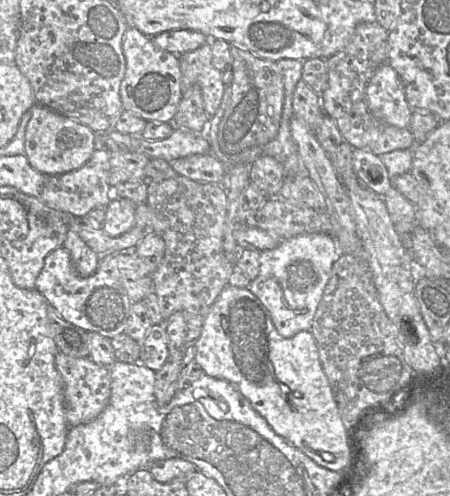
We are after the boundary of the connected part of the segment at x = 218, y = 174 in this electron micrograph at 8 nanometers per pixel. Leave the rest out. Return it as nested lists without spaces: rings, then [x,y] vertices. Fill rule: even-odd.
[[[210,152],[179,158],[169,162],[179,176],[201,183],[221,184],[226,167]]]

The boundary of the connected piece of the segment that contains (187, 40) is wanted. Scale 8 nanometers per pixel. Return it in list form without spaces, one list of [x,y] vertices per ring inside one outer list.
[[[173,30],[157,34],[151,40],[158,49],[179,57],[205,45],[209,37],[195,31]]]

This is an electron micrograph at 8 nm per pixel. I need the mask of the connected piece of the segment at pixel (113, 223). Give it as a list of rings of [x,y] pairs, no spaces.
[[[113,198],[105,208],[103,232],[110,237],[117,237],[134,227],[135,206],[130,200]]]

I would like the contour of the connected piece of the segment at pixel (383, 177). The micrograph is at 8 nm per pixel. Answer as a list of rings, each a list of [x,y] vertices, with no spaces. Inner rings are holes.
[[[356,149],[353,154],[353,167],[364,185],[383,196],[393,187],[388,171],[381,158],[373,153]]]

